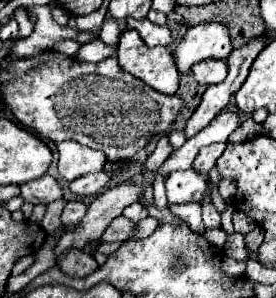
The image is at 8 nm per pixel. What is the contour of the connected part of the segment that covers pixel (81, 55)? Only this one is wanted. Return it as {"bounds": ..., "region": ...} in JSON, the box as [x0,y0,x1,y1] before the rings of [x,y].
{"bounds":[75,39,116,63],"region":[[[97,39],[88,44],[81,45],[75,58],[81,62],[97,63],[109,56],[113,56],[116,49]]]}

